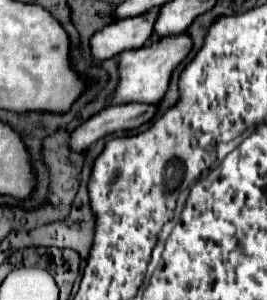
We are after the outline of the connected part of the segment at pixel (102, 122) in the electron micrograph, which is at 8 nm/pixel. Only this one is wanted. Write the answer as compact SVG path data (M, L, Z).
M130 102L122 106L110 106L102 110L100 114L92 116L88 122L84 122L80 128L74 130L70 146L74 150L86 150L96 140L118 132L118 130L134 130L148 120L154 118L158 112L156 104L142 104L142 102Z

